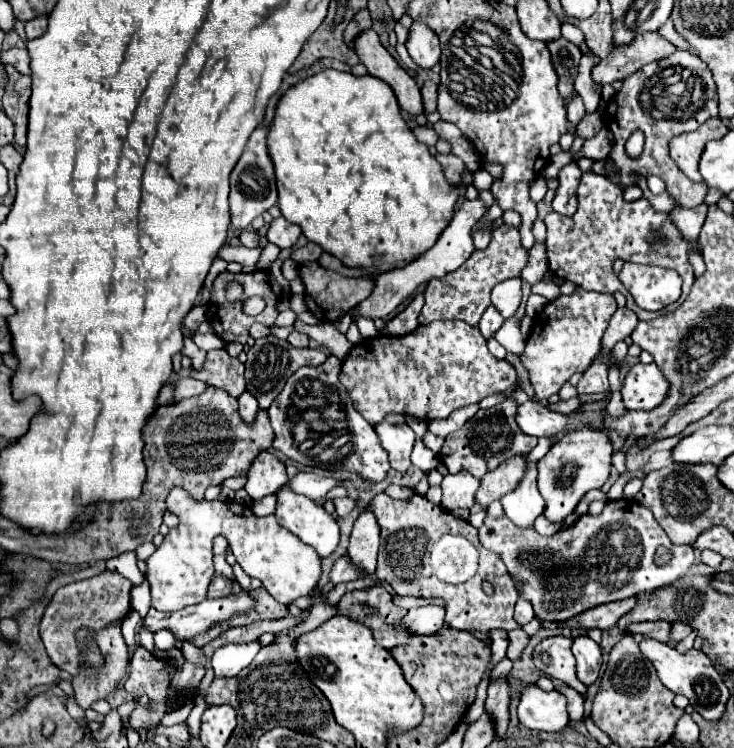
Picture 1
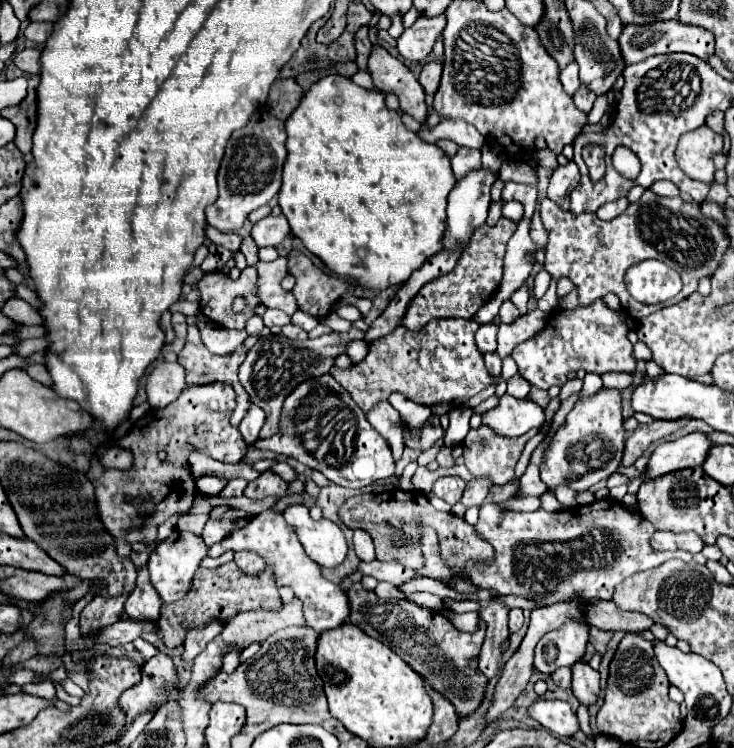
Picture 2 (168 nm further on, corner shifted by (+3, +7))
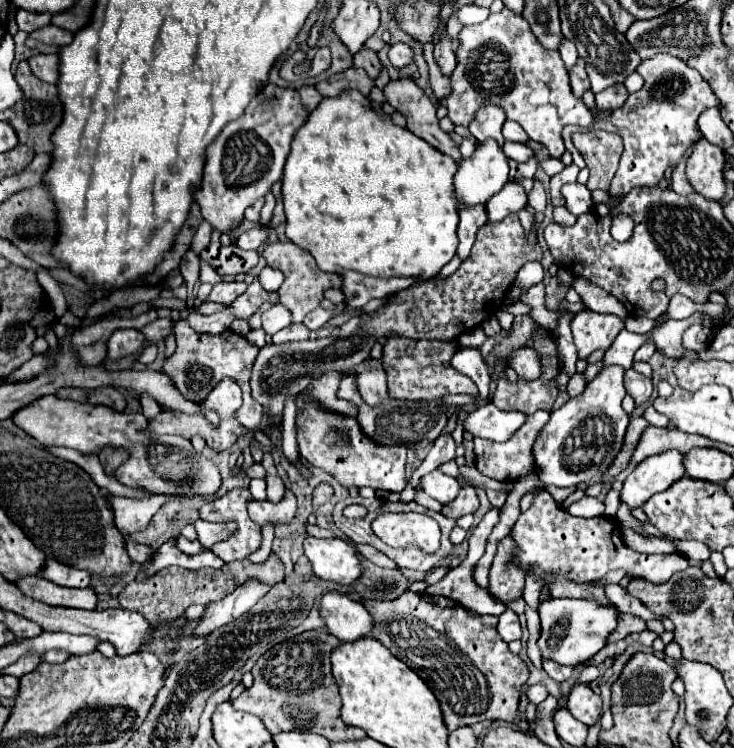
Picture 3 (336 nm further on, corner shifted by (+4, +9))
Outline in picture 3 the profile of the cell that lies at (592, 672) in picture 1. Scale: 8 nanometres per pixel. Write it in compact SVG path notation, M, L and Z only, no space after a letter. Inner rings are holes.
M573 684L573 688L569 690L569 702L567 708L571 710L571 714L581 720L583 724L591 726L599 720L601 714L601 696L595 694L591 690L589 684Z

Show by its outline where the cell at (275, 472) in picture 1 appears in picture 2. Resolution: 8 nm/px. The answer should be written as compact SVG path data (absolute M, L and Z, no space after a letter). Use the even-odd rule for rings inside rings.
M266 470L264 474L260 474L258 480L248 482L244 496L250 498L250 500L262 500L262 498L268 498L268 496L282 498L282 496L286 496L286 490L288 490L288 482L280 480L280 476Z

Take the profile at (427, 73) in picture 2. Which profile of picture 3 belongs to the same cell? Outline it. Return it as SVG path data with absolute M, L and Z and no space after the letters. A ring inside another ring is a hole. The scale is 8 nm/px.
M447 34L435 44L435 62L439 64L443 76L449 76L457 64L455 52L453 52L453 46L451 46L451 40Z

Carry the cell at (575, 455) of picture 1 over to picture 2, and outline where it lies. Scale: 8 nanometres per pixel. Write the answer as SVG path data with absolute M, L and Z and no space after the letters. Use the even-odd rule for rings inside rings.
M600 388L594 396L576 402L574 410L566 416L566 422L556 430L540 464L540 480L548 488L572 482L576 490L588 490L600 480L606 480L616 472L622 460L626 442L622 396L616 388Z

